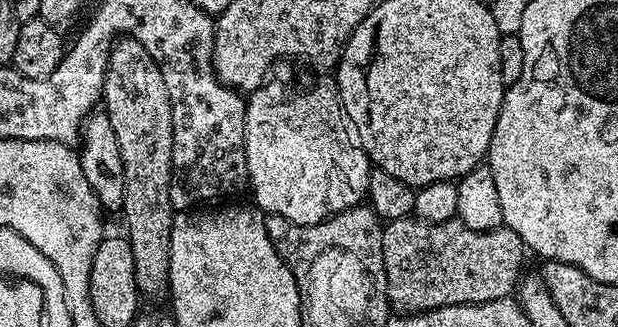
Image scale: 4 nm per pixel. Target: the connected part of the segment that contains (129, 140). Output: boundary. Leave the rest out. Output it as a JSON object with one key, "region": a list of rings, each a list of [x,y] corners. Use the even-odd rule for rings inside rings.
{"region":[[[120,37],[113,42],[106,65],[102,107],[108,112],[110,125],[114,129],[114,137],[118,137],[118,153],[122,157],[122,181],[124,182],[122,216],[124,215],[124,223],[128,226],[126,238],[134,253],[136,285],[145,296],[156,295],[160,290],[163,292],[167,288],[170,273],[170,233],[174,214],[170,201],[174,125],[166,81],[154,57],[150,57],[148,50],[138,40]]]}

